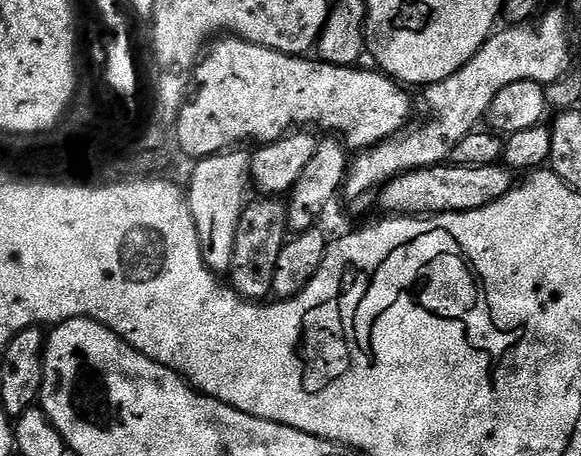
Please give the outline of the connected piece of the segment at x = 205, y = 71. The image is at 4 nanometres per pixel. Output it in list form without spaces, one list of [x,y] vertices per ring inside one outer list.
[[[217,39],[194,69],[194,84],[197,84],[197,88],[194,88],[190,99],[176,117],[176,148],[192,161],[205,160],[207,156],[216,156],[219,152],[244,146],[247,140],[257,140],[255,143],[263,146],[282,139],[293,131],[294,126],[311,126],[313,129],[321,128],[321,133],[335,134],[349,149],[363,150],[373,148],[375,144],[409,127],[413,119],[412,100],[391,76],[379,70],[363,72],[360,66],[343,68],[325,64],[319,58],[304,59],[303,55],[287,56],[272,48],[264,48],[261,44],[252,44],[249,40]]]

